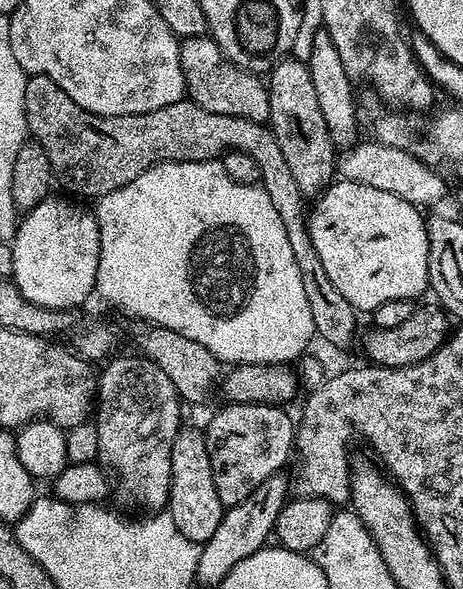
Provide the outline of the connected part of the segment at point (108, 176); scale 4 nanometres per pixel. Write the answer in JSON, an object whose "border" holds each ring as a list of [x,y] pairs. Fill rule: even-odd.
{"border":[[[30,75],[25,81],[23,93],[23,113],[25,114],[26,132],[39,145],[43,145],[43,153],[47,153],[47,161],[51,161],[53,174],[74,196],[86,195],[90,201],[96,201],[102,195],[115,189],[123,189],[135,177],[147,173],[160,163],[207,163],[217,161],[227,151],[247,153],[259,165],[261,179],[267,197],[271,197],[271,205],[279,213],[283,221],[283,229],[287,229],[287,241],[291,241],[291,253],[295,253],[295,265],[299,265],[299,277],[303,277],[303,289],[307,293],[307,305],[311,305],[311,321],[313,330],[321,335],[333,347],[349,347],[353,343],[353,334],[357,331],[358,312],[331,285],[331,277],[327,277],[327,269],[323,269],[323,261],[319,261],[319,253],[315,253],[315,245],[311,241],[309,220],[307,218],[307,197],[299,189],[295,177],[291,173],[291,165],[287,165],[283,157],[283,149],[279,149],[279,141],[275,141],[272,127],[264,123],[247,121],[243,117],[227,117],[223,113],[207,113],[203,105],[195,105],[192,99],[180,99],[175,105],[163,105],[163,109],[151,109],[151,113],[135,113],[134,115],[96,115],[71,101],[55,81],[46,75]]]}

